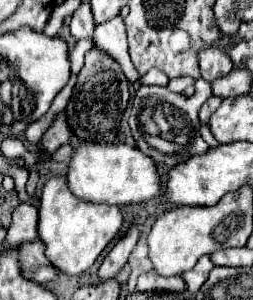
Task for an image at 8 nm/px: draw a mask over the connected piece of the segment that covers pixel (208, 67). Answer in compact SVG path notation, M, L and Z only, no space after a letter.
M205 49L199 57L199 65L201 65L201 77L207 83L213 83L215 79L225 77L227 73L233 71L231 59L227 59L227 55L221 53L219 49Z

